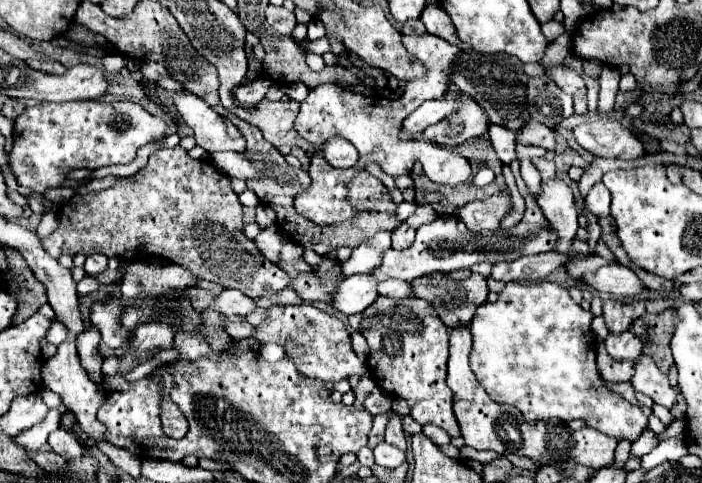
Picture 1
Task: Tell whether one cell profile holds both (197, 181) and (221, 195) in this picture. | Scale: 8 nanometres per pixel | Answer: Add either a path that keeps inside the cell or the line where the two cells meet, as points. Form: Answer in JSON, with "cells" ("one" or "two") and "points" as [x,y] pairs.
{"cells":"one","points":[[212,198]]}

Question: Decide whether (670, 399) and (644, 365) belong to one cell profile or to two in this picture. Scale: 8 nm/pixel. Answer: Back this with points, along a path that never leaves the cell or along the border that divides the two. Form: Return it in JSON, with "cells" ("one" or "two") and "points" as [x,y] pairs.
{"cells":"one","points":[[662,381]]}

